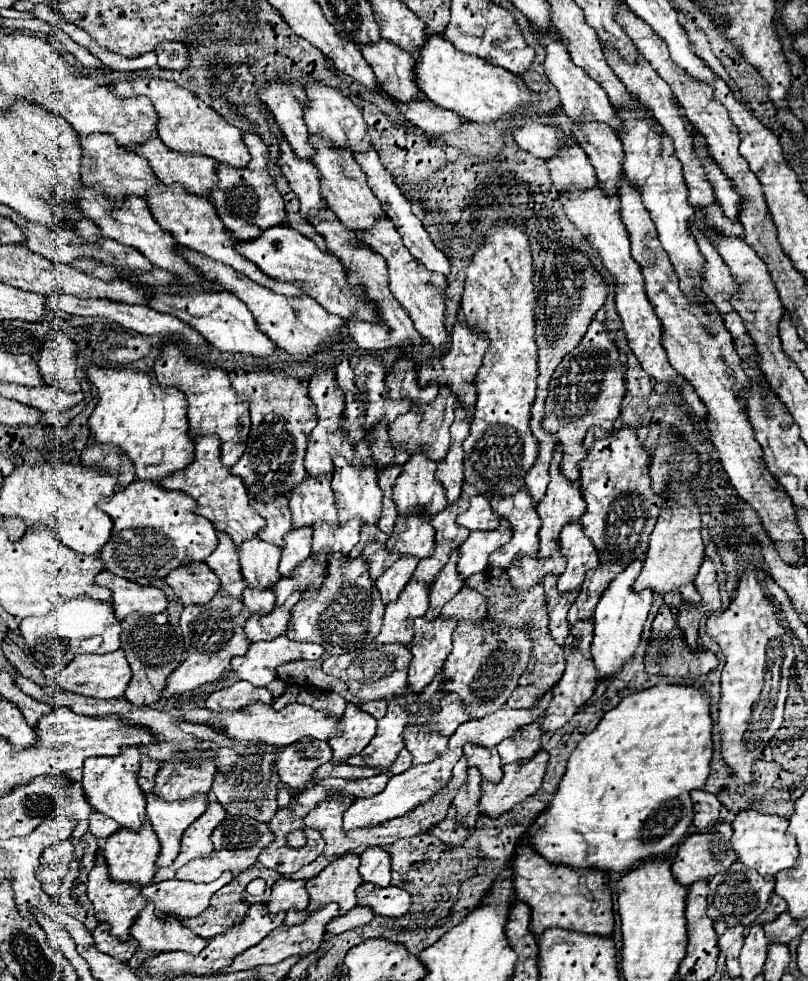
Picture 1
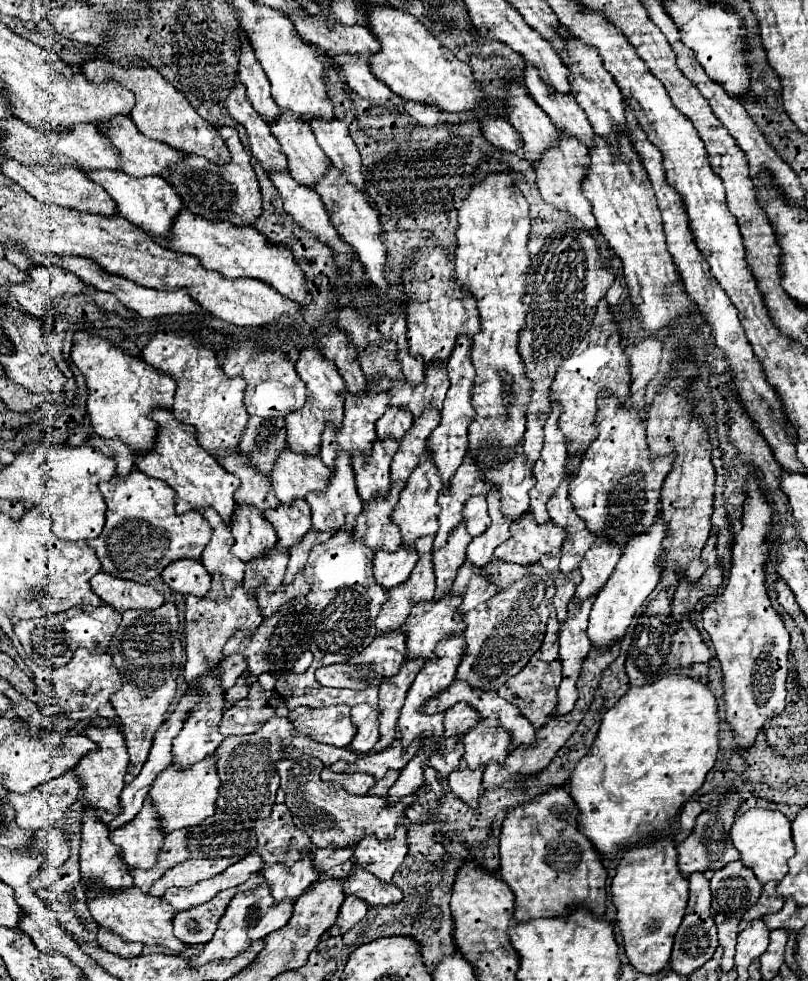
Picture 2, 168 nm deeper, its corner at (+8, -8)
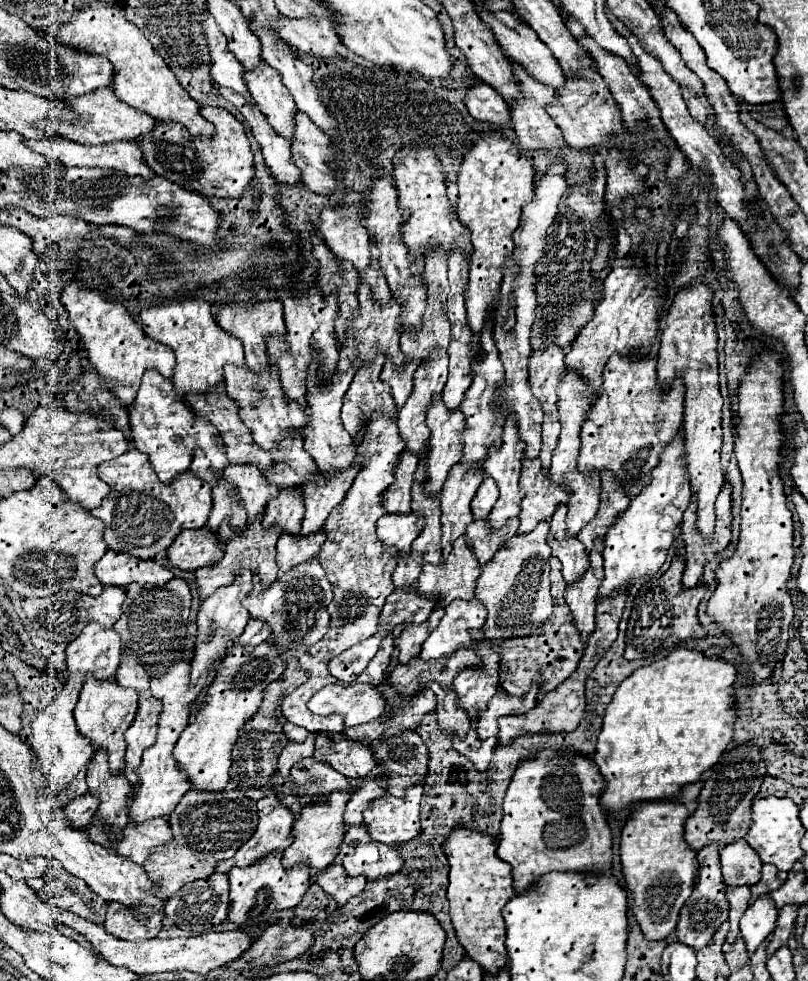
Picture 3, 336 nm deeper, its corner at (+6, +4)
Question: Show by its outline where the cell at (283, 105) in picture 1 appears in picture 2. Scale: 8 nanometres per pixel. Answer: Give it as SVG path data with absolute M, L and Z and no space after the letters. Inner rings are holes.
M241 37L241 55L239 55L239 77L247 87L247 99L251 101L253 109L265 121L273 121L279 115L279 109L271 97L269 79L265 77L265 71L261 69L249 41L243 37Z

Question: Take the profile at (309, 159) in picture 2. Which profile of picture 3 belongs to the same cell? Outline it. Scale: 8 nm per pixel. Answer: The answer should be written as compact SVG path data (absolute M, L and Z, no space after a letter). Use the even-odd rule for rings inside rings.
M263 65L255 71L245 71L245 85L267 117L269 125L287 141L293 139L295 133L295 113L297 105L283 85L279 73L271 69L269 65Z

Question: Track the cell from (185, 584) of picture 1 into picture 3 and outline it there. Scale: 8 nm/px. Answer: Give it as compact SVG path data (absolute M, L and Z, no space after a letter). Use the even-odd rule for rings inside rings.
M203 527L191 533L181 533L167 549L167 557L169 563L181 571L197 571L215 565L215 561L219 563L223 549L217 545L217 535L211 537L211 531Z

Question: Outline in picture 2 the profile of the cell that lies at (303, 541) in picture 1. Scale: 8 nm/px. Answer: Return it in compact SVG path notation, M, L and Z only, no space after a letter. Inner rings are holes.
M293 501L293 505L279 505L277 509L269 509L265 517L277 529L277 535L279 535L277 547L279 549L293 547L311 529L307 501Z

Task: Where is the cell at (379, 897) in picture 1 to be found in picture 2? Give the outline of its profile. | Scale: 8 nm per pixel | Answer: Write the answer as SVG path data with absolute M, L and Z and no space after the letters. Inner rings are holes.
M355 865L347 875L343 891L347 895L355 895L367 901L369 905L389 905L389 903L399 903L403 899L403 893L397 885L381 883L377 881L377 877L365 873L365 869L357 869Z

